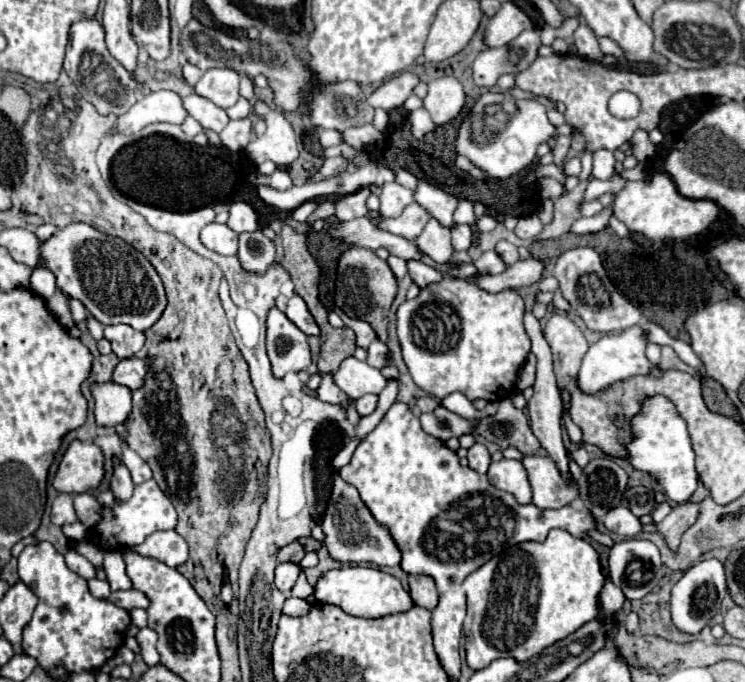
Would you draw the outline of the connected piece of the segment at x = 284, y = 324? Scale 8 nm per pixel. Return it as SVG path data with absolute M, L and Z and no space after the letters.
M271 308L267 316L267 354L275 378L305 370L311 364L307 336L279 308Z

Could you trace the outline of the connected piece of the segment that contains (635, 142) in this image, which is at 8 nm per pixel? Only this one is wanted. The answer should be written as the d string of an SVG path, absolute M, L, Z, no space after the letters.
M635 130L635 136L631 138L631 150L633 150L633 156L641 162L653 158L653 154L655 154L655 146L651 144L649 134L643 130Z

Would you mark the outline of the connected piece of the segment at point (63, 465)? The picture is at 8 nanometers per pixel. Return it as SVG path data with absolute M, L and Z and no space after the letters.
M73 440L55 472L53 488L65 494L95 490L103 480L103 454L95 444Z

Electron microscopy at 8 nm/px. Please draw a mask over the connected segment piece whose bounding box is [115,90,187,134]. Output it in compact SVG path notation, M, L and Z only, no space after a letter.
M161 90L151 92L147 96L139 96L139 100L129 108L129 112L117 116L115 130L121 130L123 134L133 134L153 122L183 124L185 118L187 112L183 108L181 98L175 92Z

